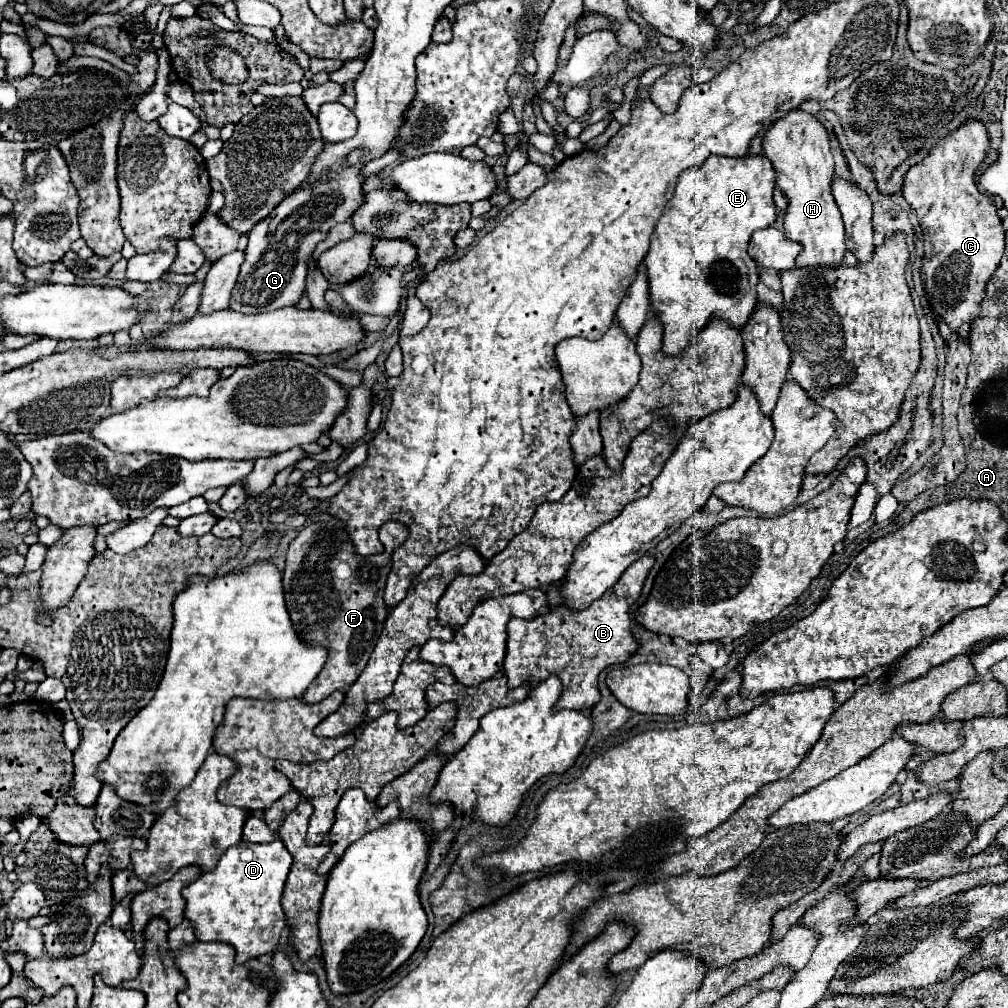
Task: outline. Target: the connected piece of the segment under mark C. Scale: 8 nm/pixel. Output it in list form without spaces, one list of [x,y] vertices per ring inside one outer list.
[[[970,120],[962,124],[956,132],[938,140],[932,152],[916,166],[912,166],[904,176],[902,196],[914,208],[918,222],[924,232],[924,262],[922,262],[922,282],[924,292],[930,300],[936,318],[944,320],[952,332],[960,332],[962,326],[972,324],[980,316],[980,304],[984,300],[986,284],[996,272],[1000,258],[1004,254],[1004,226],[998,216],[998,208],[992,196],[982,194],[976,188],[974,174],[980,162],[986,158],[990,148],[990,138],[982,122]]]

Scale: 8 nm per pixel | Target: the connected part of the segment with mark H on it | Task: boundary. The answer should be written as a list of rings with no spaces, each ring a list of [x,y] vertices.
[[[792,110],[786,118],[774,122],[764,132],[764,156],[774,164],[778,186],[790,200],[784,216],[786,238],[804,246],[802,254],[796,258],[796,268],[838,268],[842,264],[846,244],[842,216],[832,196],[834,158],[826,128],[812,114]]]

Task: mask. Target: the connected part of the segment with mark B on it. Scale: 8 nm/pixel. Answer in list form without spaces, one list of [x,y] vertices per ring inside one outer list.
[[[652,556],[636,560],[620,576],[612,588],[612,594],[604,592],[582,612],[572,612],[560,604],[546,616],[536,616],[532,620],[512,618],[508,622],[506,660],[502,664],[502,672],[508,678],[508,688],[514,690],[522,682],[536,686],[548,676],[558,676],[562,682],[562,694],[556,702],[556,710],[586,710],[596,706],[600,700],[598,674],[612,664],[624,664],[636,652],[638,642],[630,634],[630,608],[640,598],[652,564]]]

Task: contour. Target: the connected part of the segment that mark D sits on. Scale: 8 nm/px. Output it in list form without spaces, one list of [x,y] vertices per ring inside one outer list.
[[[280,838],[268,844],[236,844],[220,858],[218,866],[212,872],[202,874],[196,882],[182,890],[186,900],[184,918],[192,924],[192,930],[200,942],[226,942],[236,948],[236,962],[244,964],[250,958],[272,952],[286,928],[286,916],[280,906],[280,896],[286,884],[286,876],[292,866],[292,856],[286,852],[286,846]]]

